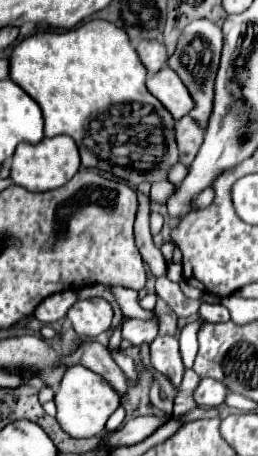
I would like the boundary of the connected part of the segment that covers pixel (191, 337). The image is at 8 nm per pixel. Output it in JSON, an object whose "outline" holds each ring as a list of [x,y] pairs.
{"outline":[[[200,317],[188,325],[182,327],[180,331],[180,353],[182,353],[182,359],[184,359],[184,365],[186,367],[192,367],[194,363],[194,357],[196,357],[196,351],[198,351],[198,329],[202,329],[206,321]]]}

